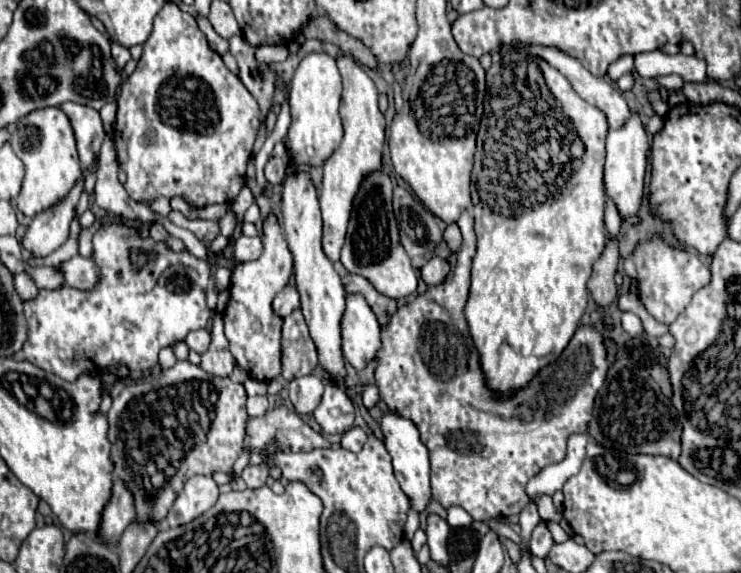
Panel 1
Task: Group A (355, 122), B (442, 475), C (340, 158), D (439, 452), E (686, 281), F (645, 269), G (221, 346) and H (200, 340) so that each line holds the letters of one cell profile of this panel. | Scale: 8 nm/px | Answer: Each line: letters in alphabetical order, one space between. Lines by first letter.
A C
B D
E F
G
H

